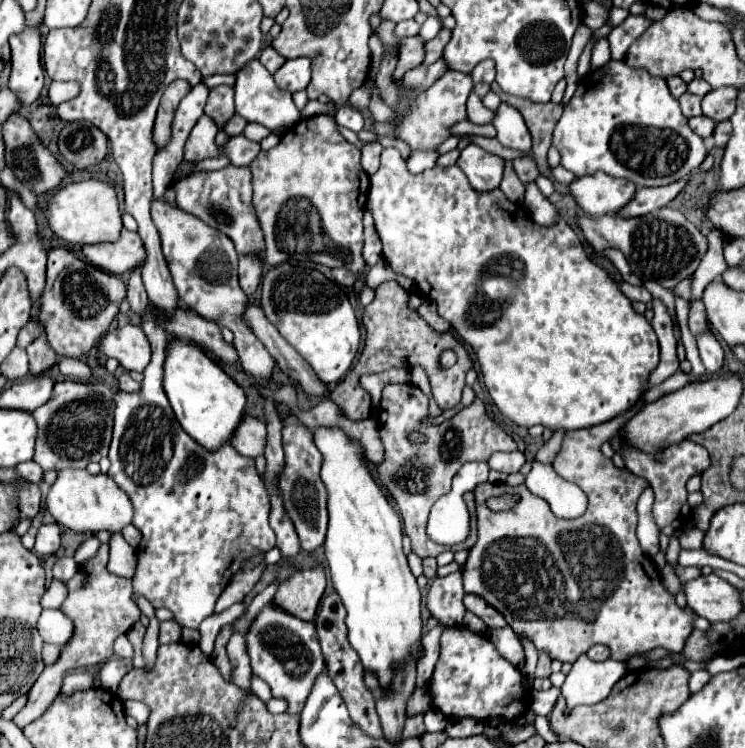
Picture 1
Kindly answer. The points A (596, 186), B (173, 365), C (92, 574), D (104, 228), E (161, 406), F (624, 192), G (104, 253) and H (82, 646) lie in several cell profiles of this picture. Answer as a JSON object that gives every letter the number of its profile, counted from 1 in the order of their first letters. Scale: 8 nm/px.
{"A":1,"B":2,"C":3,"D":4,"E":5,"F":1,"G":6,"H":3}

